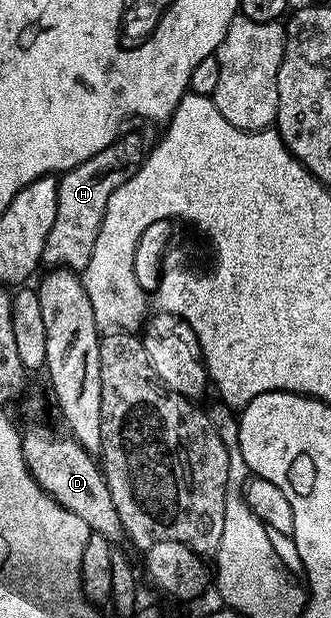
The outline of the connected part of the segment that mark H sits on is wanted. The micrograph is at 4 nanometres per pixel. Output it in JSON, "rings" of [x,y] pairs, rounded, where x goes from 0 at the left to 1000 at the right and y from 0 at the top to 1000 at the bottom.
{"rings":[[[393,223],[384,230],[356,227],[326,233],[290,252],[254,259],[254,265],[224,270],[221,275],[196,277],[175,288],[175,316],[169,317],[169,356],[157,356],[157,375],[145,375],[145,388],[133,388],[133,408],[127,409],[127,430],[139,434],[187,432],[199,437],[242,440],[278,421],[278,401],[290,396],[290,382],[302,377],[302,362],[314,356],[314,337],[326,337],[326,317],[375,291],[387,291],[429,269],[429,261],[441,256],[444,231],[414,230]]]}

